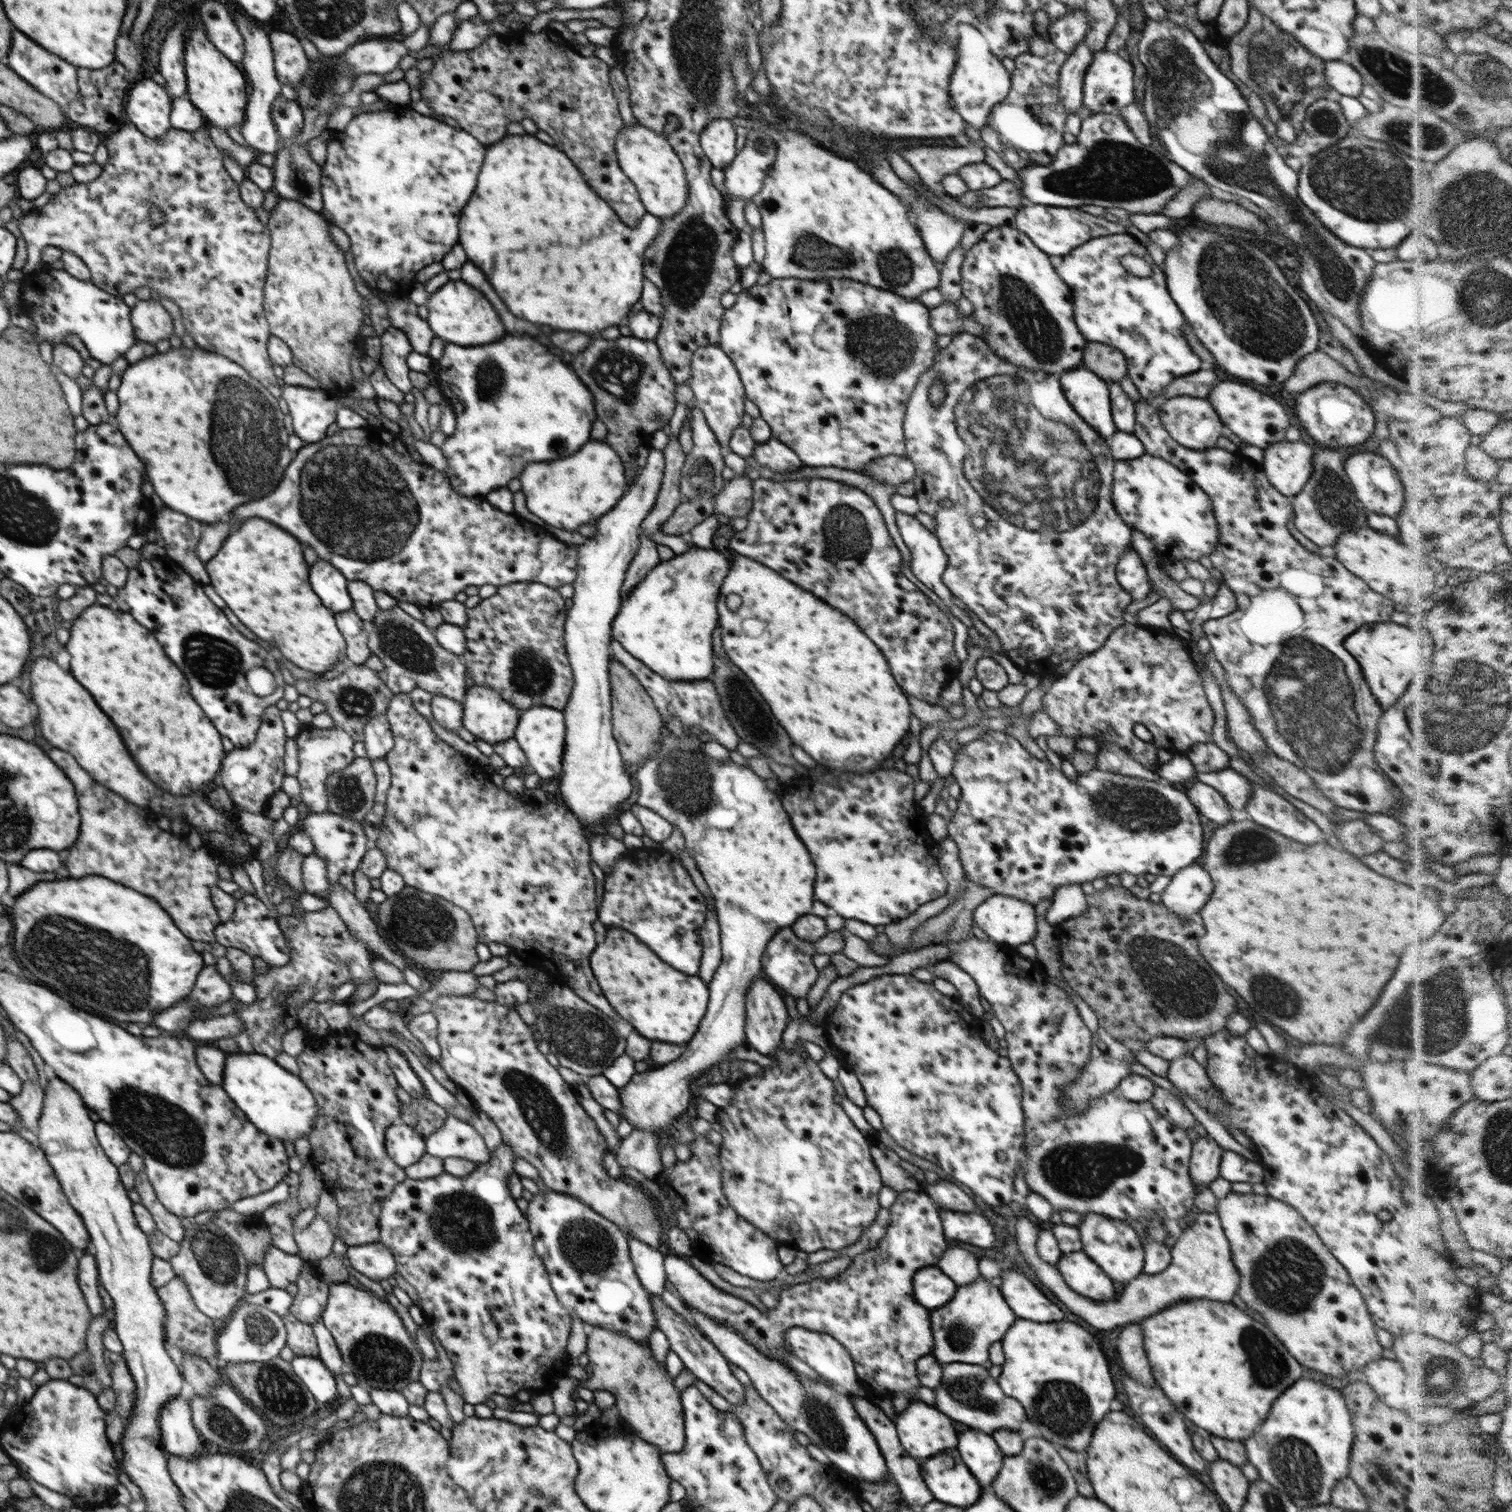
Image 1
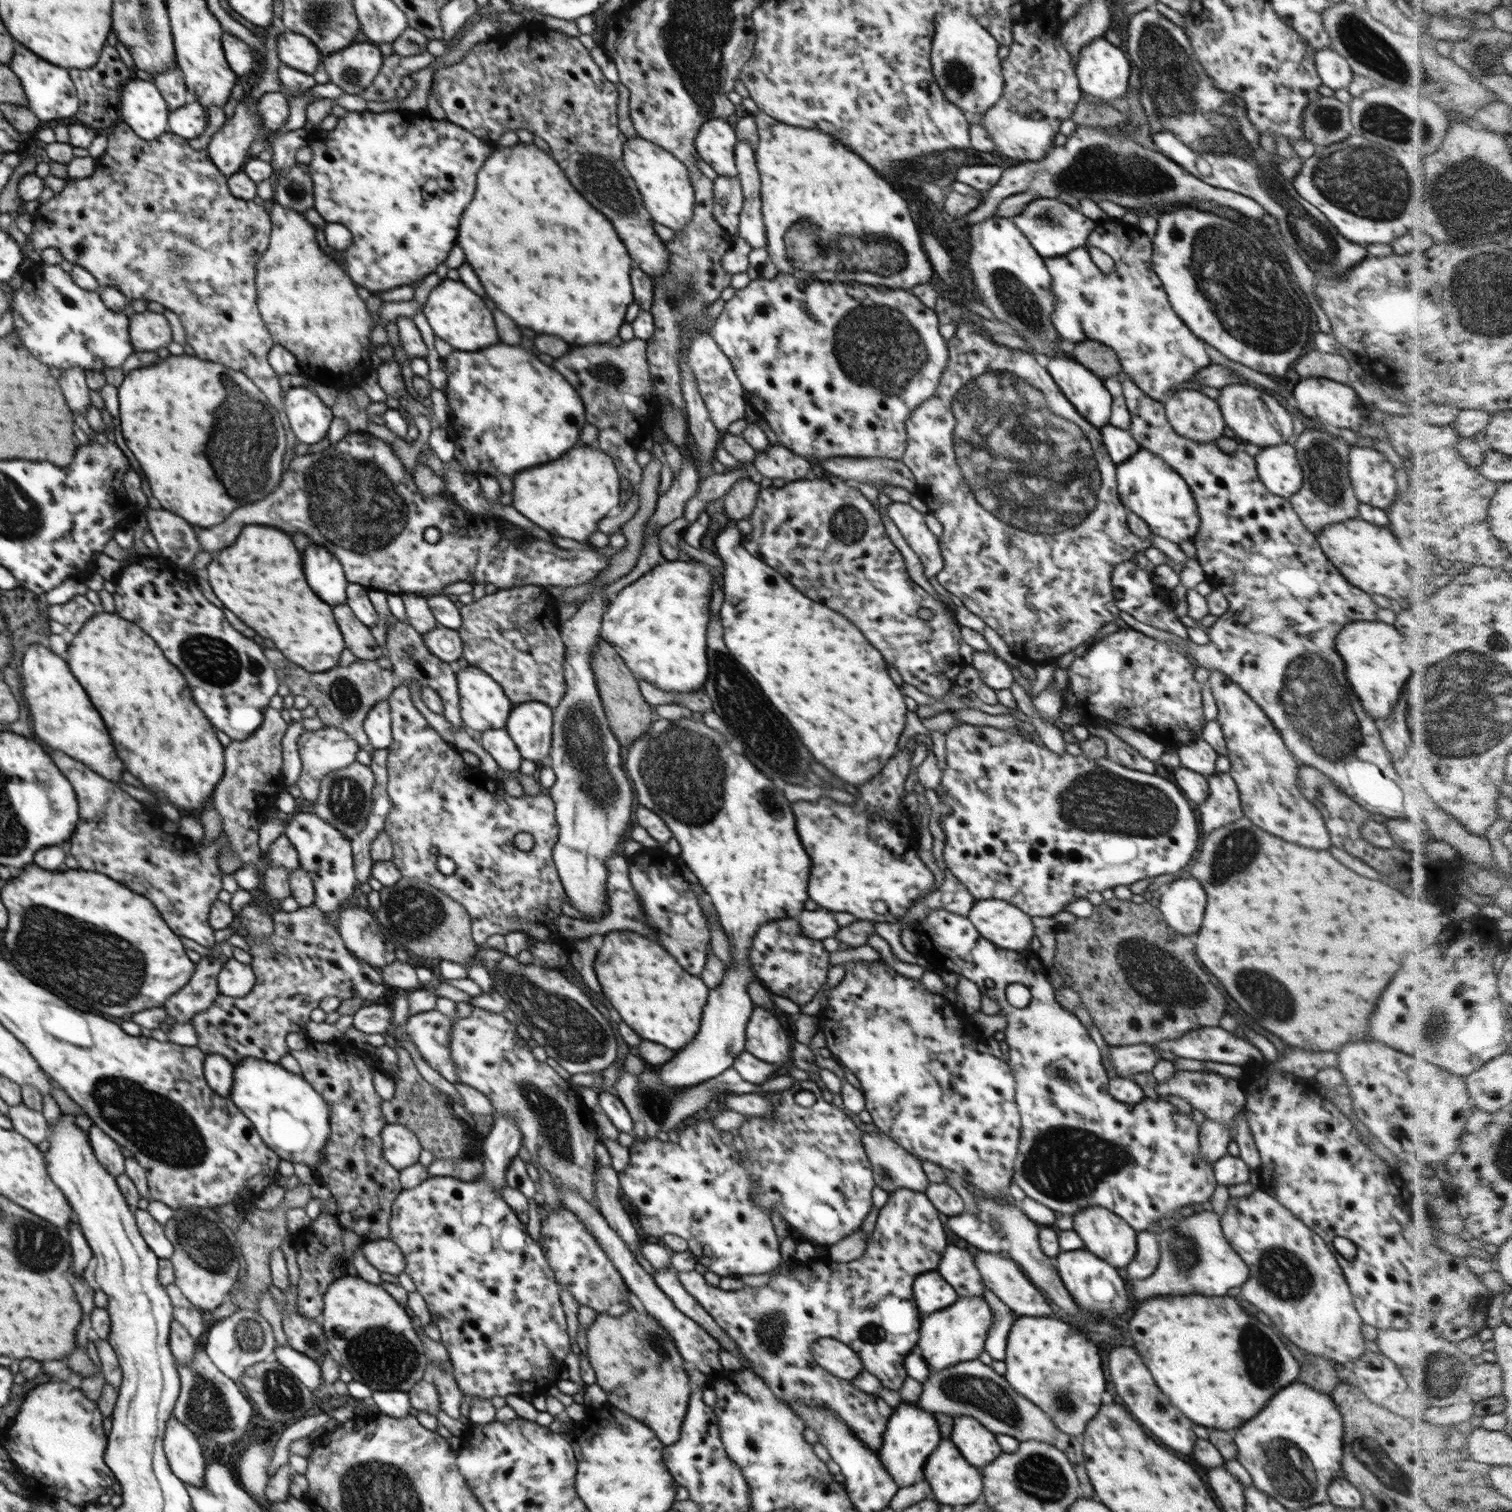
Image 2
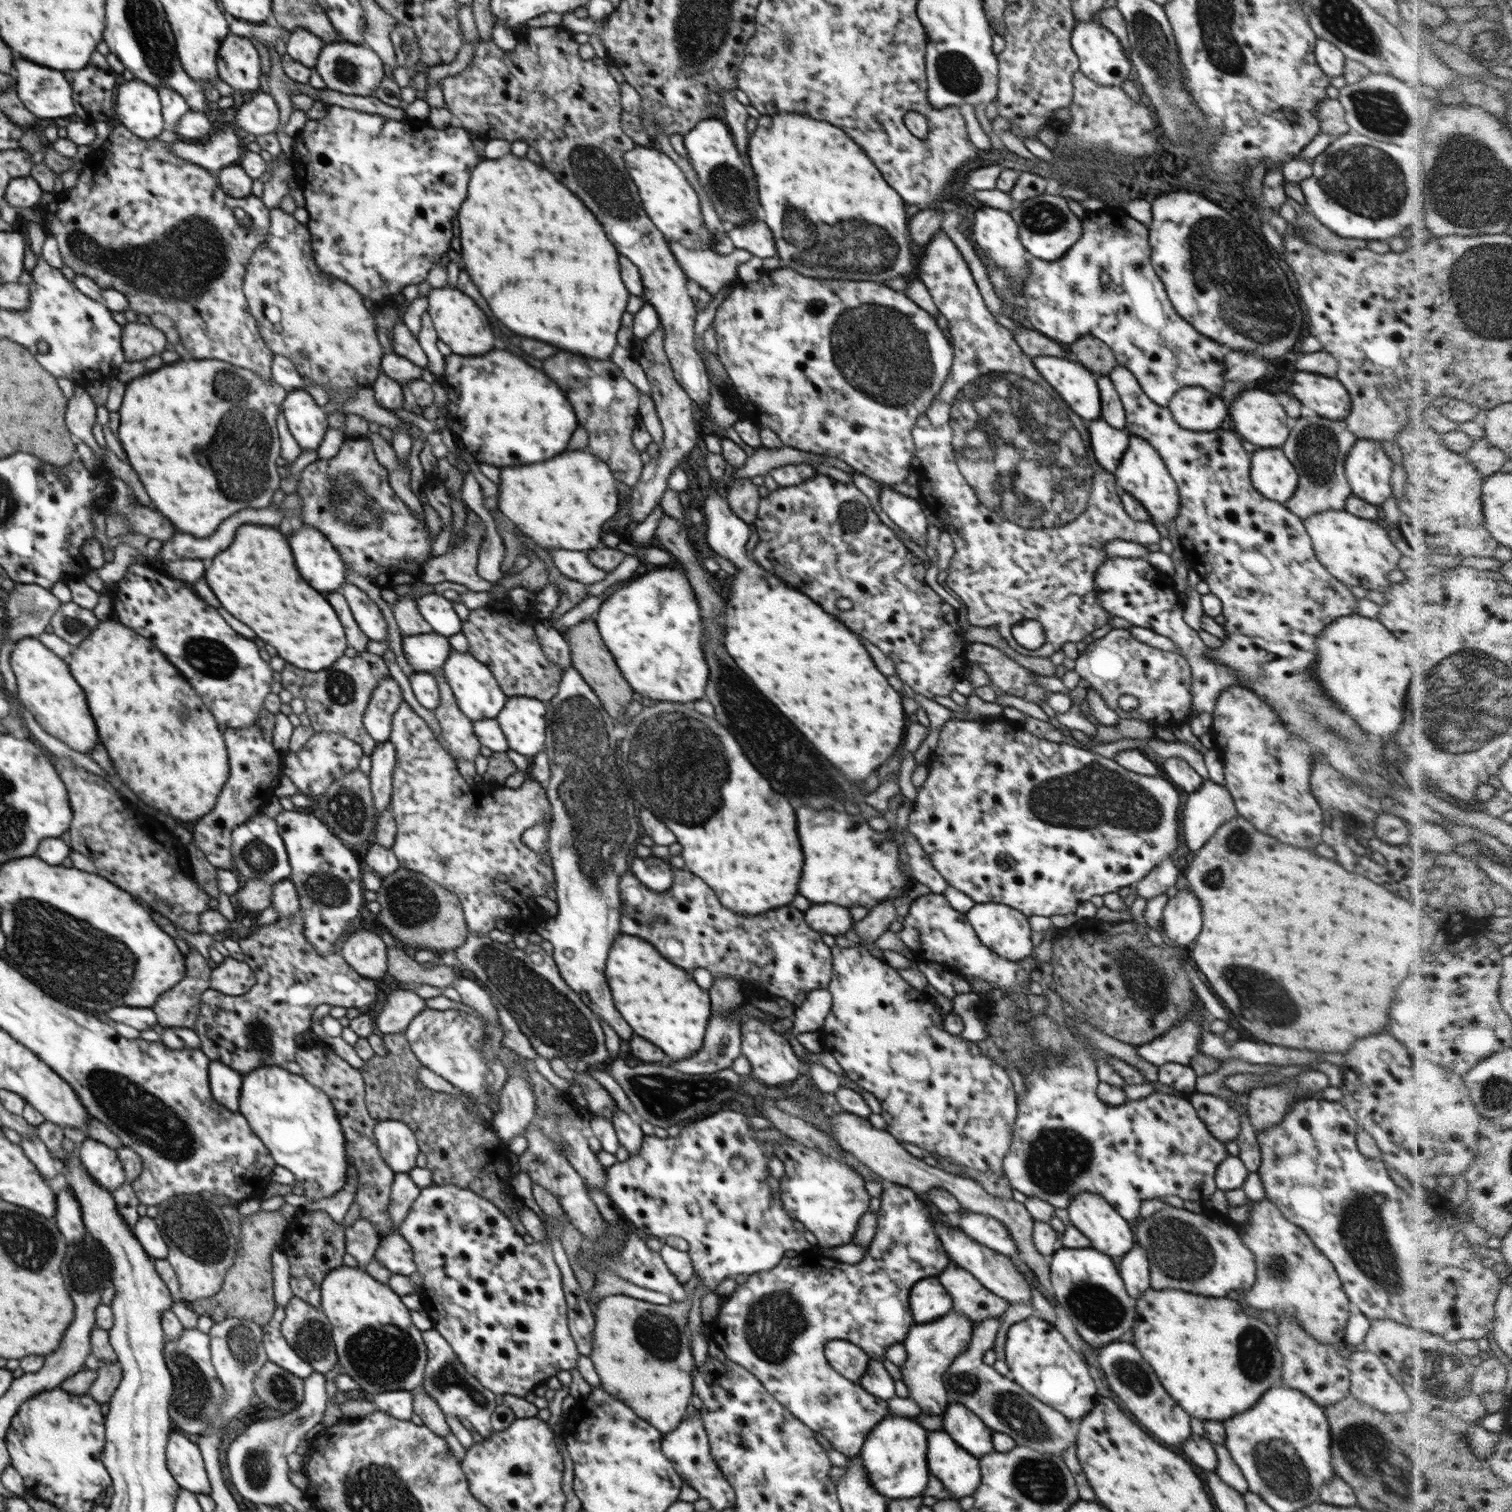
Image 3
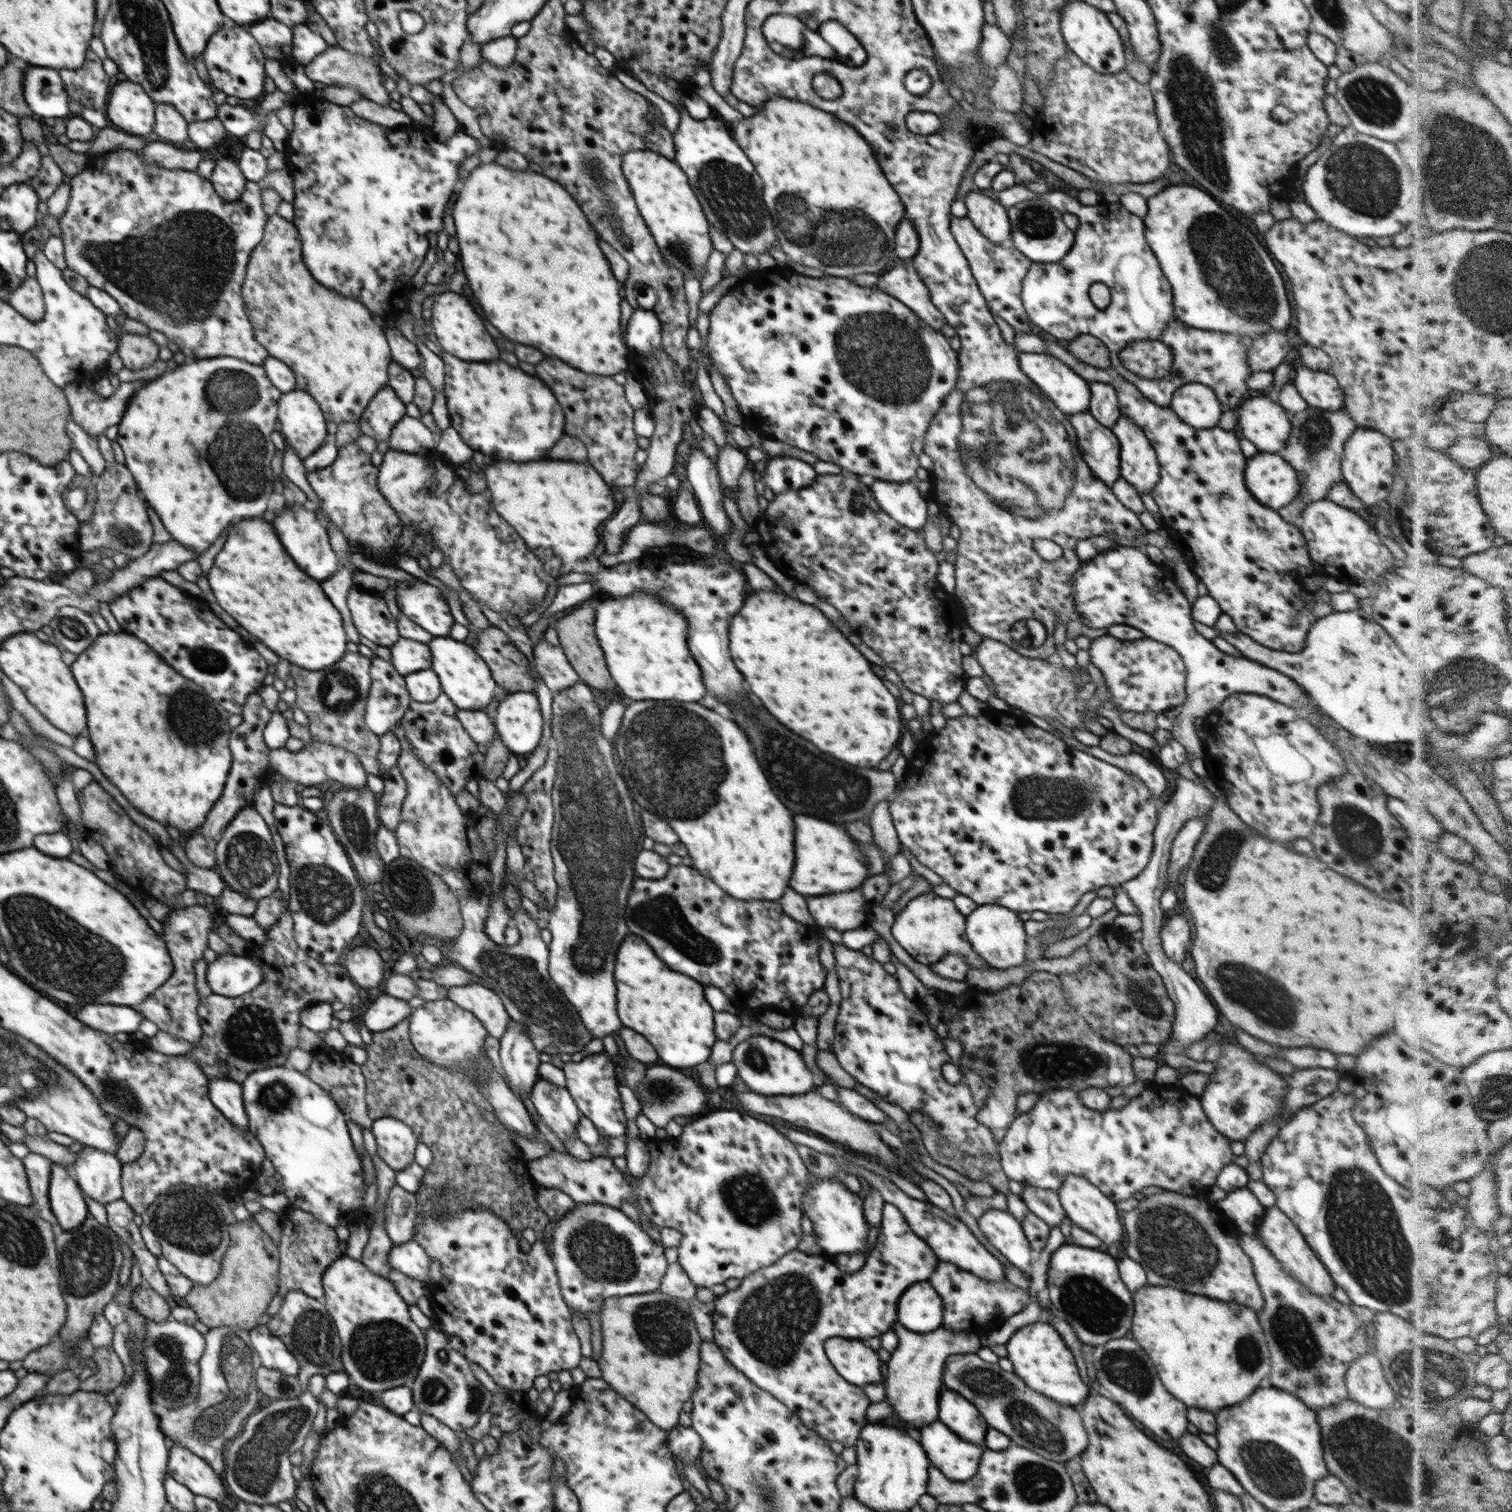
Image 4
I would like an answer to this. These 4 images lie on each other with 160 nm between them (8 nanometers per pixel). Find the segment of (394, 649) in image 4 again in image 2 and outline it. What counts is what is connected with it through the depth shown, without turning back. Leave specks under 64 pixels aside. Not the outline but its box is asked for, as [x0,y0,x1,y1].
[423,626,463,665]

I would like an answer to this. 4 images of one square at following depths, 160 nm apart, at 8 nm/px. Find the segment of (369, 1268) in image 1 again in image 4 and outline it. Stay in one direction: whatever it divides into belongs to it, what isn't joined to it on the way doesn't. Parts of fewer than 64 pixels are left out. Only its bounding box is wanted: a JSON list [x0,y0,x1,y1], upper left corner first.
[387,1238,431,1285]

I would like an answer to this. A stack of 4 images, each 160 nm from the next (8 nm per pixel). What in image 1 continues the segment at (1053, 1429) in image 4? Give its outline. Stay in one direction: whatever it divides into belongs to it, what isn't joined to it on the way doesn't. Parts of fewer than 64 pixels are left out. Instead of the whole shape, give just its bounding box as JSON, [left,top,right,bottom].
[935,1362,1026,1435]

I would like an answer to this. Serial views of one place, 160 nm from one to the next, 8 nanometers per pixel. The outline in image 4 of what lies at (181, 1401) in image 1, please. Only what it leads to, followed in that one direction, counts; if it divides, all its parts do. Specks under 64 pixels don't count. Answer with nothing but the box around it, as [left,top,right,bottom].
[169,1445,228,1502]

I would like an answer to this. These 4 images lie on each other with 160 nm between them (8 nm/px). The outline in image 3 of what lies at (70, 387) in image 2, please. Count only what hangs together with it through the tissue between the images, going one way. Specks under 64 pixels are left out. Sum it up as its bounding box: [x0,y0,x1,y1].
[68,384,105,463]

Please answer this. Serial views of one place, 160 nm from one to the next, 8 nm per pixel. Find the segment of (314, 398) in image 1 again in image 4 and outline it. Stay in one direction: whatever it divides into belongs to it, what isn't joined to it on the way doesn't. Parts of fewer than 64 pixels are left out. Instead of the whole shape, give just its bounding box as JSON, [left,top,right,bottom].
[277,388,327,459]

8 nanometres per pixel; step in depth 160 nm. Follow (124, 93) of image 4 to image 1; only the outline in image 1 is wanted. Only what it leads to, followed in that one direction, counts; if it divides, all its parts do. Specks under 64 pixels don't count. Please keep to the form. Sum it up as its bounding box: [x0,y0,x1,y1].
[125,80,174,138]

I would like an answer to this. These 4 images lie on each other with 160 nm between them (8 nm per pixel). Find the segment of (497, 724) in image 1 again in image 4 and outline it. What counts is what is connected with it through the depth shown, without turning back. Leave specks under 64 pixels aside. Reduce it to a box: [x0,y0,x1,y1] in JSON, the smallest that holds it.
[428,636,496,711]

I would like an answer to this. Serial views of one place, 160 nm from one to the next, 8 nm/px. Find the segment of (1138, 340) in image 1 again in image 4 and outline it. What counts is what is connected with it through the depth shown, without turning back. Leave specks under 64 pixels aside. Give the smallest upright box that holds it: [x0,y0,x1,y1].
[989,185,1253,408]

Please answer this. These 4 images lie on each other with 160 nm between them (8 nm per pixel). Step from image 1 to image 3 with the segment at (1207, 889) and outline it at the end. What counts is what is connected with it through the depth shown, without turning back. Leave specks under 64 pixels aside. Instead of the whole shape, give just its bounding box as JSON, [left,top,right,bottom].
[1160,890,1202,949]

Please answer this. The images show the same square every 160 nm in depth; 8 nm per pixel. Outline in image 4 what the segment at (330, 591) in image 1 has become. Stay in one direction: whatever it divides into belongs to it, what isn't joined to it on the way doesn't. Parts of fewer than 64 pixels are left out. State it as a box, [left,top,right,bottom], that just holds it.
[274,505,341,580]

